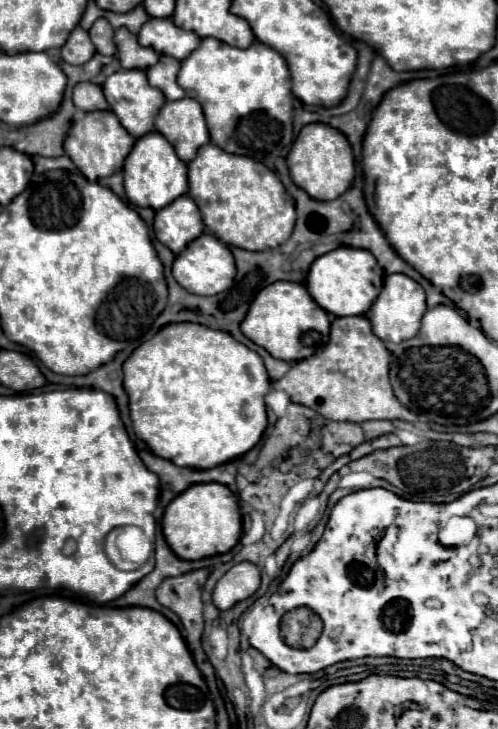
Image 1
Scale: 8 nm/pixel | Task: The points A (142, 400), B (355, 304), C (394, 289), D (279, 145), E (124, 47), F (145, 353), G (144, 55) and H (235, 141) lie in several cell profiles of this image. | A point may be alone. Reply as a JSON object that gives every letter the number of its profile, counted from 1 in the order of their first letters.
{"A":1,"B":2,"C":3,"D":4,"E":5,"F":1,"G":5,"H":4}

